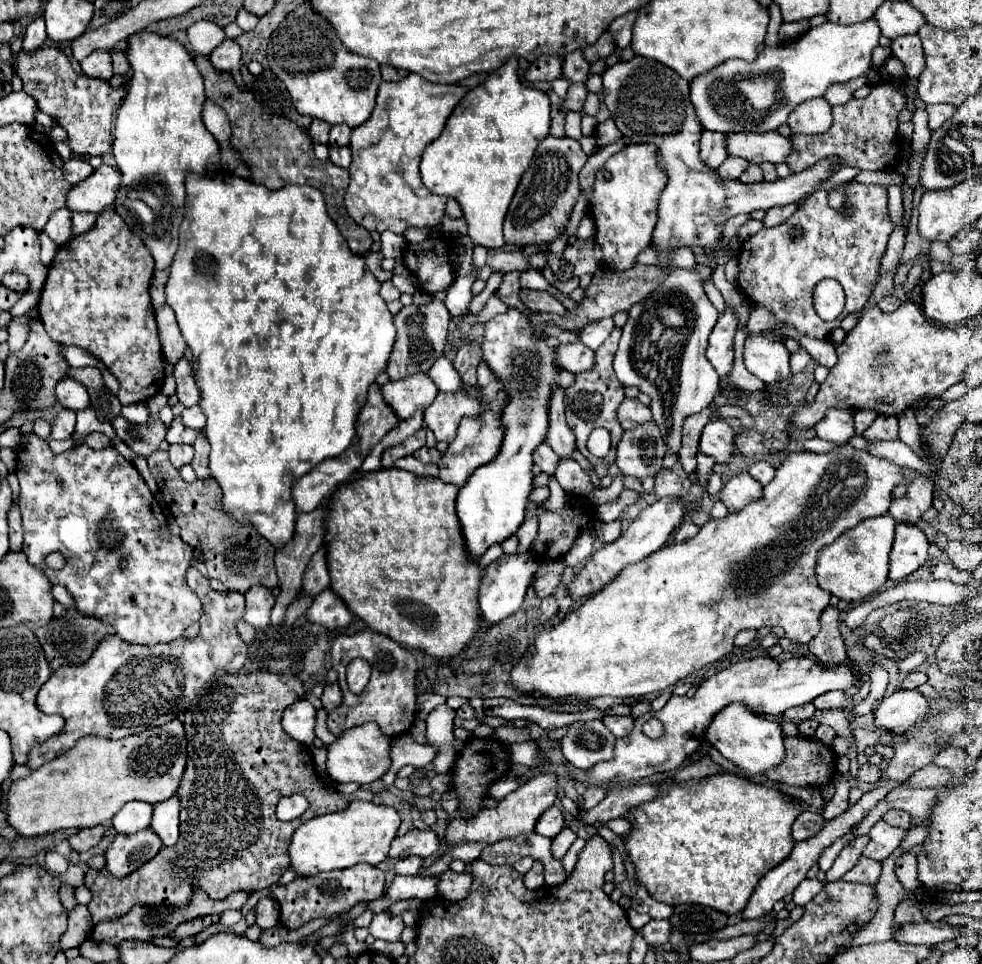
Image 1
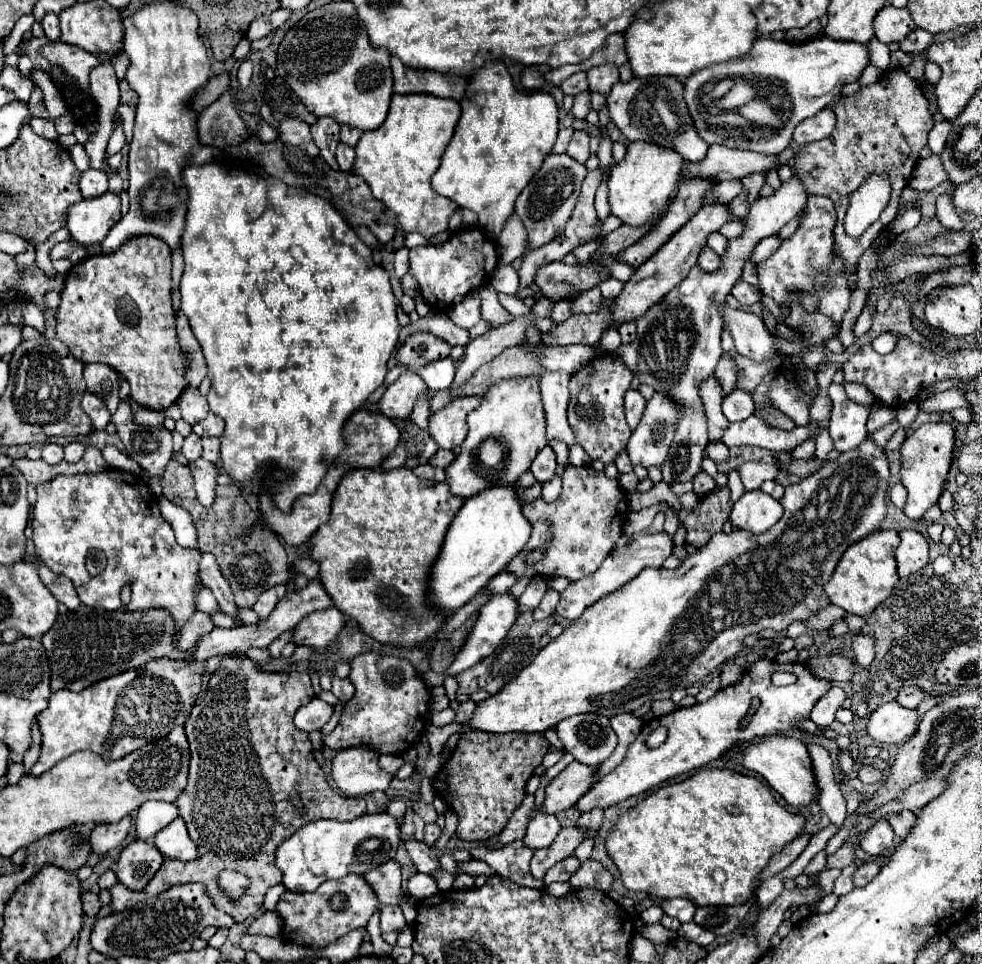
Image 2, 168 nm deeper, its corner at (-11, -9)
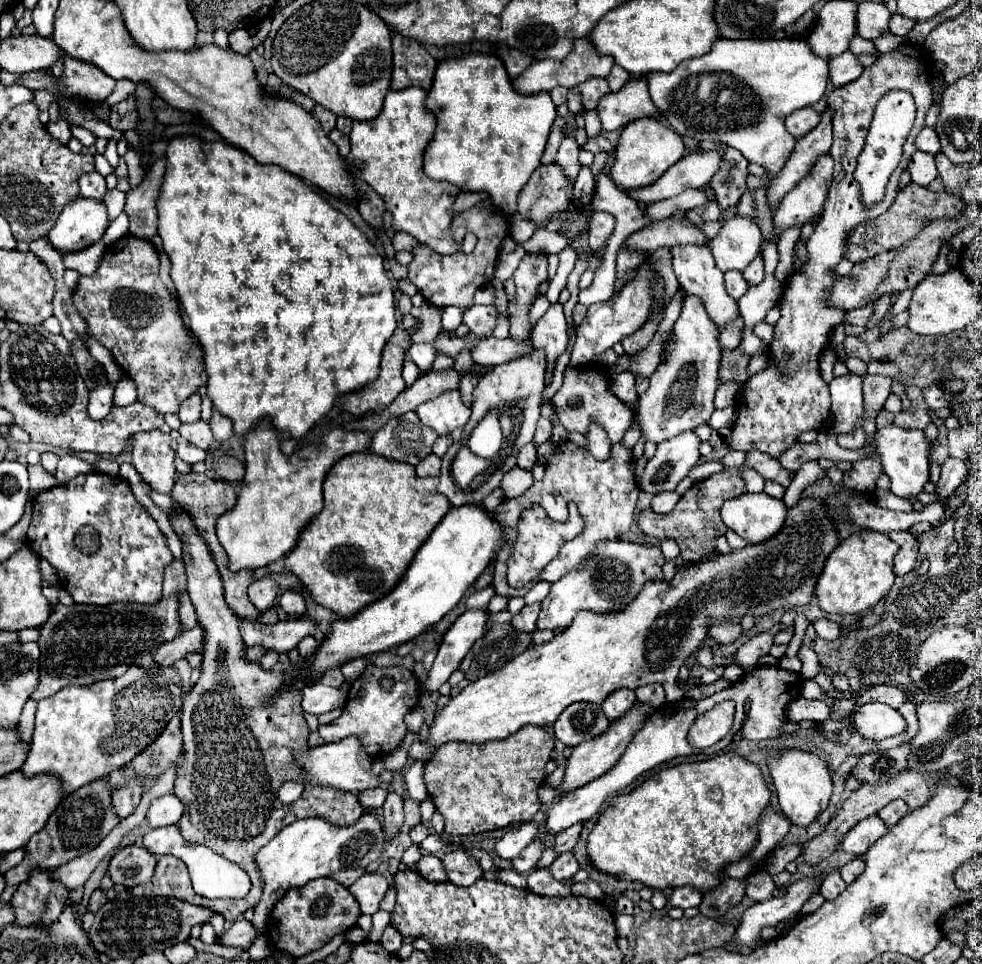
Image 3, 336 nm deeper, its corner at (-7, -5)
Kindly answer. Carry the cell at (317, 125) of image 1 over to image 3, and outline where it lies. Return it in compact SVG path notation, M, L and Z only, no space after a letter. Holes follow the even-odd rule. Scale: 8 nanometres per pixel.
M315 105L313 107L313 111L311 111L317 119L319 119L319 123L323 125L323 129L325 129L325 133L329 133L331 129L335 129L335 113L331 113L331 111L327 111L325 107L321 107L321 105Z

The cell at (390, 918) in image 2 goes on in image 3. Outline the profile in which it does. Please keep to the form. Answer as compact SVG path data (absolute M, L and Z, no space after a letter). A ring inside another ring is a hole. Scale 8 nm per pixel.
M379 871L365 873L365 877L359 877L359 881L355 881L355 885L349 887L355 901L359 901L361 913L367 913L367 915L373 915L379 911L379 903L387 889L389 889L389 883Z

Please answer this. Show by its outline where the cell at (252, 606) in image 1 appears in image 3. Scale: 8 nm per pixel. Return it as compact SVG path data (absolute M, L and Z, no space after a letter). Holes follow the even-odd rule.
M263 577L259 581L253 581L249 585L249 601L259 609L259 611L267 611L273 607L273 603L277 601L277 583L271 577Z

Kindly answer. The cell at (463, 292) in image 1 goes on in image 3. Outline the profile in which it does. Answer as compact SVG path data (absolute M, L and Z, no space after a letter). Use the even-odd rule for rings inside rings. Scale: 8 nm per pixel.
M447 307L443 309L443 329L445 331L455 331L461 325L463 311L457 307Z

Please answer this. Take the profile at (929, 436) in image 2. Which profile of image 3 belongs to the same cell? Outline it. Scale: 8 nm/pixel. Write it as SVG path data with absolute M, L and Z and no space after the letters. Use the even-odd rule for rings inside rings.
M885 425L873 433L873 449L879 453L881 467L891 479L891 491L899 497L919 495L929 481L929 443L919 429L903 429L899 425Z

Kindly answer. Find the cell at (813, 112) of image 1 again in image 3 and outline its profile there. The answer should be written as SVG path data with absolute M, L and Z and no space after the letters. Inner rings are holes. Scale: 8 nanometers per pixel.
M803 107L787 117L785 127L795 139L799 139L799 137L807 135L809 131L813 131L817 127L819 119L821 119L821 115L813 107Z

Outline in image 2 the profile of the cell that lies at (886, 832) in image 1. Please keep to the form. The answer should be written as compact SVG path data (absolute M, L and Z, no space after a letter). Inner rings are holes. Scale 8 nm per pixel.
M885 819L875 823L861 841L861 849L867 851L869 855L883 855L883 851L895 849L895 835L891 825Z

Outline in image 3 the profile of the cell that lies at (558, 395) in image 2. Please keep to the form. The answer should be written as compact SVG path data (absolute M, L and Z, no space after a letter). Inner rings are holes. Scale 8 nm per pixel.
M551 305L547 313L535 323L531 331L531 341L537 349L545 349L547 353L547 377L549 385L555 371L555 359L567 349L567 321L563 315L563 305Z

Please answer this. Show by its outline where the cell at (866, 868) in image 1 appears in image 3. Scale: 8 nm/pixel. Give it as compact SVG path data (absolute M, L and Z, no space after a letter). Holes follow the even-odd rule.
M857 857L857 859L849 861L847 865L843 865L843 869L841 869L841 877L843 877L843 881L849 885L849 883L853 883L853 881L863 873L863 869L865 869L865 861Z

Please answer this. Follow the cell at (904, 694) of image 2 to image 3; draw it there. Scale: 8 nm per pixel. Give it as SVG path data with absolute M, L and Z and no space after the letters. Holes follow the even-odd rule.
M873 685L873 687L865 689L863 695L859 695L859 703L869 703L869 701L879 701L879 703L891 705L893 709L899 709L907 701L907 697L897 687L891 687L891 685Z

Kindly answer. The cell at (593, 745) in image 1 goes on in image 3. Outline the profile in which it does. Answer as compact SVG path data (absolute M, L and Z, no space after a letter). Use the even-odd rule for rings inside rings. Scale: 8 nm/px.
M579 701L575 705L569 705L559 719L553 725L555 739L561 743L575 747L581 741L589 741L597 735L601 735L607 729L609 721L601 709L601 705Z

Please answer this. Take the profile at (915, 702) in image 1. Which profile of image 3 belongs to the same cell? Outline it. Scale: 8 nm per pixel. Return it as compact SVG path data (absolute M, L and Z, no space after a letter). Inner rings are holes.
M865 703L857 707L851 715L853 729L865 739L885 739L905 731L905 719L897 709L891 709L883 703Z

